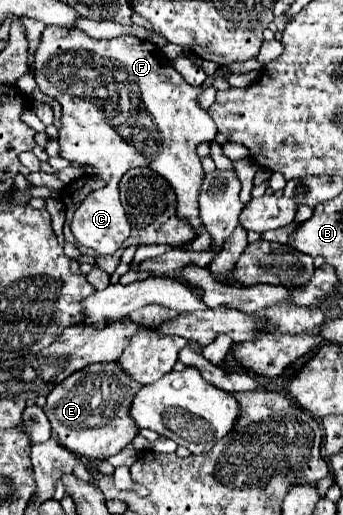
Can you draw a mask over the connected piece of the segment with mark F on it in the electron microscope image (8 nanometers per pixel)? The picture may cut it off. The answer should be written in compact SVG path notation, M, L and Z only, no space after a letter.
M46 27L34 57L34 77L42 93L54 97L62 105L62 129L60 149L62 157L92 165L106 183L120 183L122 175L134 167L150 167L164 177L178 199L178 219L184 219L194 229L200 229L198 195L202 191L204 169L196 153L202 141L216 137L214 119L198 103L204 87L188 85L180 73L172 67L170 59L152 43L138 37L116 37L116 39L94 39L80 29Z

